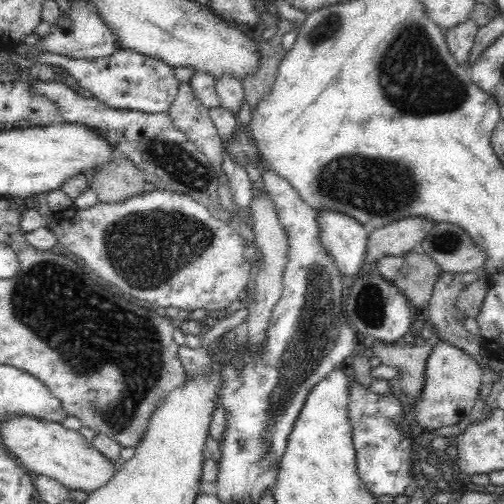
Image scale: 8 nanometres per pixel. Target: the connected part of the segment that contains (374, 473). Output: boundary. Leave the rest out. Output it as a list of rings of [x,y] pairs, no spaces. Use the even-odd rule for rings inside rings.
[[[355,377],[348,379],[348,419],[352,423],[352,443],[356,449],[357,473],[374,497],[386,494],[394,497],[403,495],[412,480],[410,473],[414,471],[410,458],[412,440],[402,435],[398,429],[400,426],[398,422],[404,420],[402,406],[391,393],[380,396],[370,388],[362,387]]]

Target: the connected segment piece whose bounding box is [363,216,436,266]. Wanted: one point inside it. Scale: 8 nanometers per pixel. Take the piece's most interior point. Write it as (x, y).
(397, 238)

